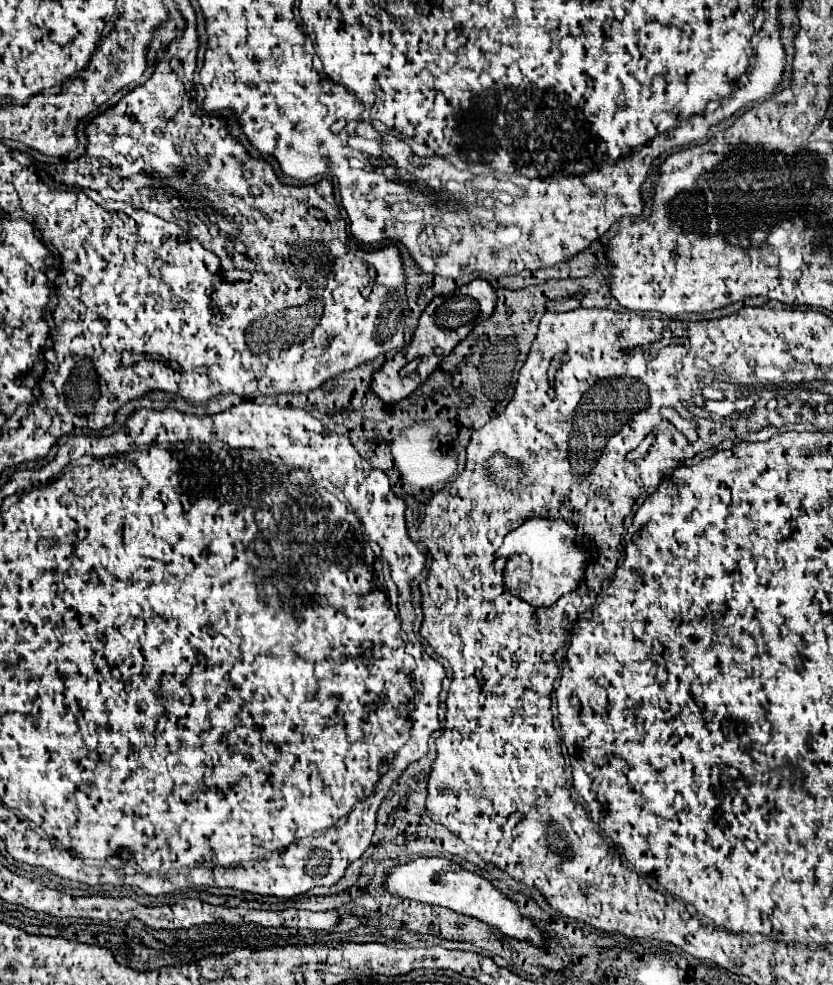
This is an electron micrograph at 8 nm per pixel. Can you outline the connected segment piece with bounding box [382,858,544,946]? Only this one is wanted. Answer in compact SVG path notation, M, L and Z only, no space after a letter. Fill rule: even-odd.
M416 858L412 862L396 866L384 876L382 888L400 898L410 898L410 900L418 900L418 902L426 902L426 904L444 906L458 914L478 918L478 920L502 930L504 934L508 934L512 938L530 940L538 946L544 946L542 930L536 928L528 918L522 918L518 912L518 906L510 898L500 894L486 878L468 872L468 870L460 868L458 864L452 864L446 858Z

